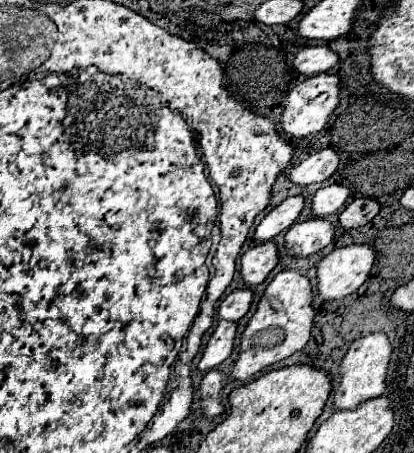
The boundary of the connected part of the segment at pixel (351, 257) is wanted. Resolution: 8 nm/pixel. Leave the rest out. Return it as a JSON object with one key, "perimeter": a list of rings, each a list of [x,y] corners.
{"perimeter":[[[352,244],[332,250],[318,266],[318,290],[322,300],[346,298],[356,292],[374,266],[374,248]]]}

